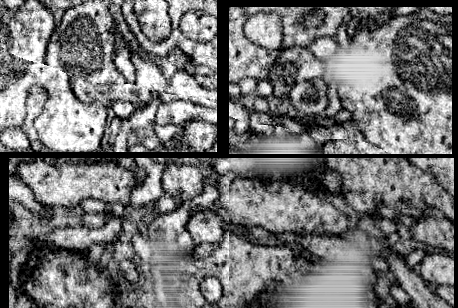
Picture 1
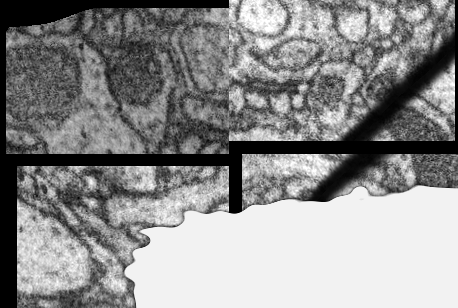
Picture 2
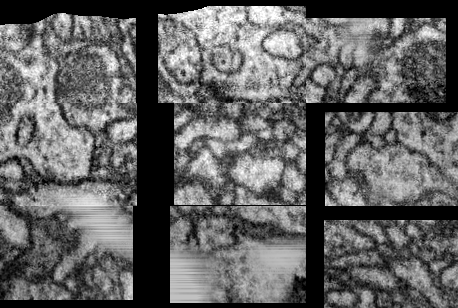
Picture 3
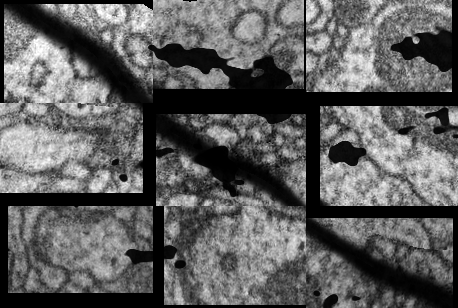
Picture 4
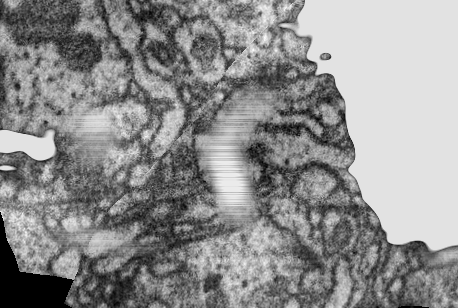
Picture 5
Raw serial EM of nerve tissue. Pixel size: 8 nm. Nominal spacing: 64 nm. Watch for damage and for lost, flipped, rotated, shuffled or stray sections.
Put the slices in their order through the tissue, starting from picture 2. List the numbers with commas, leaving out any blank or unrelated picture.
2, 5, 3, 1, 4

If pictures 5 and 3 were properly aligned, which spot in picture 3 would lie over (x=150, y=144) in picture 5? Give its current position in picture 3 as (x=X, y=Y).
(x=379, y=195)

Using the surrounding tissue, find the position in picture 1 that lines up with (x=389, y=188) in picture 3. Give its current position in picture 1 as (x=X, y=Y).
(x=372, y=178)

